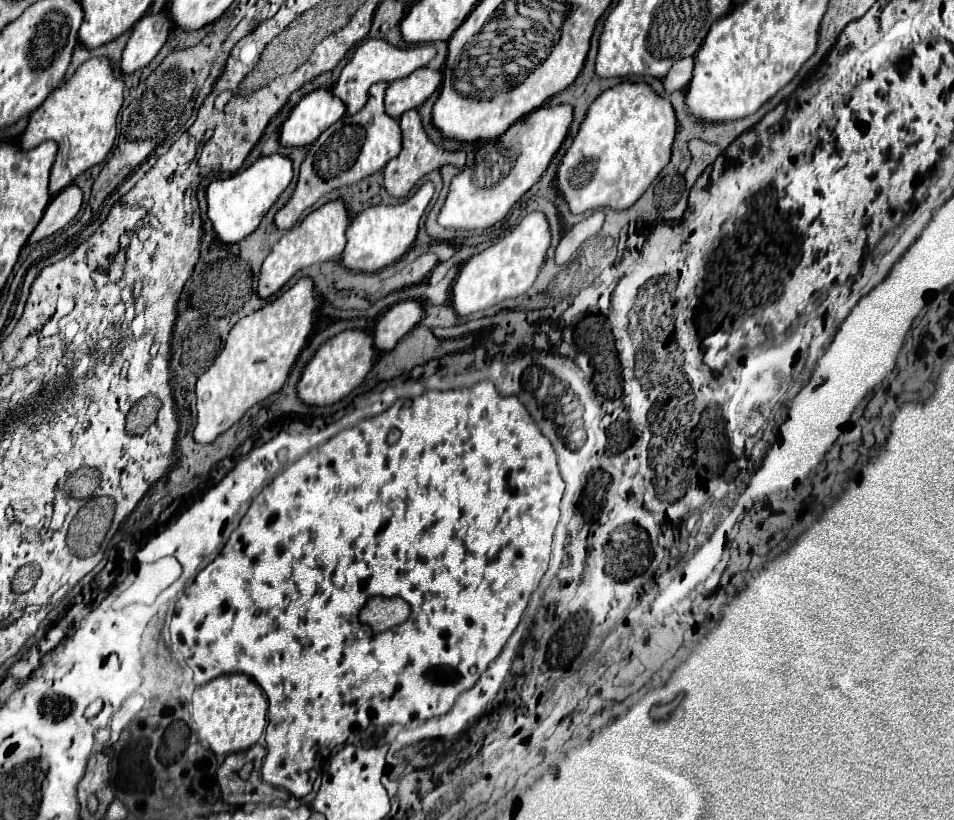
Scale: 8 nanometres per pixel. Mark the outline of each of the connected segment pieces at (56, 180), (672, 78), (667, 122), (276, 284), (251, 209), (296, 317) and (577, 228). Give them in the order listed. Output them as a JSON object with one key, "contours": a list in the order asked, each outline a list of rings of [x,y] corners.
{"contours":[[[[93,57],[77,67],[71,79],[61,83],[41,107],[29,115],[29,123],[21,135],[19,149],[27,151],[39,143],[53,139],[57,141],[57,157],[51,167],[49,193],[57,195],[73,179],[93,165],[101,163],[111,151],[117,135],[117,115],[123,103],[123,81],[113,75],[111,63],[105,57]]],[[[693,57],[679,59],[677,63],[673,63],[673,67],[669,69],[669,73],[663,79],[665,91],[681,91],[681,89],[685,89],[689,85],[691,75],[693,75]]],[[[623,81],[607,91],[603,91],[589,107],[577,137],[573,139],[571,147],[561,157],[557,167],[557,189],[561,191],[563,199],[567,201],[573,215],[597,209],[597,207],[611,207],[615,211],[623,211],[631,207],[653,183],[659,171],[671,161],[671,147],[675,141],[675,115],[673,107],[667,99],[659,97],[647,83],[631,83]]],[[[341,199],[337,201],[329,201],[325,205],[321,205],[319,209],[311,211],[301,223],[293,225],[269,251],[269,255],[265,257],[261,271],[259,271],[259,283],[257,283],[257,295],[261,299],[271,297],[273,293],[277,293],[297,271],[311,267],[315,263],[325,263],[325,261],[335,261],[339,259],[341,251],[345,249],[347,237],[345,231],[349,227],[349,213],[347,207]]],[[[275,153],[269,157],[259,157],[251,167],[247,167],[241,173],[211,181],[205,189],[207,217],[211,219],[217,241],[231,245],[231,243],[237,243],[237,241],[245,239],[247,235],[251,235],[259,227],[259,223],[261,223],[263,215],[269,211],[269,207],[287,189],[291,179],[293,179],[291,159]]],[[[301,277],[293,287],[289,287],[285,293],[281,293],[273,303],[239,319],[233,325],[233,329],[227,335],[223,351],[213,361],[213,365],[197,379],[197,389],[195,389],[195,393],[197,393],[197,425],[193,431],[193,437],[197,443],[203,443],[203,445],[213,443],[223,431],[227,431],[233,423],[237,423],[249,407],[267,399],[269,395],[277,393],[283,387],[291,365],[295,363],[297,355],[305,347],[305,339],[309,339],[309,335],[311,335],[315,309],[317,309],[317,297],[315,297],[313,283],[311,283],[311,279]]],[[[595,211],[595,213],[591,213],[587,219],[579,221],[577,225],[573,225],[573,227],[561,237],[561,241],[559,241],[557,249],[555,249],[555,263],[557,263],[557,265],[567,263],[569,257],[575,253],[575,249],[579,249],[579,245],[581,245],[585,239],[593,237],[593,235],[601,229],[603,219],[605,219],[605,215],[603,215],[601,211]]]]}

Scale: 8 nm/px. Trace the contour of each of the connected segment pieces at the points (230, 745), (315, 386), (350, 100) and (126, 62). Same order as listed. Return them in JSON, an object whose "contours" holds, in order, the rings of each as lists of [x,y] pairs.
{"contours":[[[[229,673],[211,679],[193,693],[193,719],[197,723],[197,733],[203,743],[217,755],[229,755],[253,747],[267,725],[267,697],[259,685],[243,675]]],[[[341,331],[339,335],[327,339],[303,369],[303,375],[297,383],[299,399],[305,405],[317,407],[337,403],[339,399],[347,397],[357,385],[361,385],[361,381],[373,367],[373,355],[373,339],[365,331]]],[[[369,39],[355,51],[351,61],[343,67],[339,79],[333,87],[333,95],[339,97],[345,103],[347,113],[353,115],[365,105],[367,91],[373,83],[377,83],[377,81],[391,83],[395,79],[407,77],[415,69],[425,67],[433,57],[435,57],[435,49],[431,45],[419,45],[419,47],[413,47],[413,49],[399,49],[399,47],[389,45],[385,39]]],[[[161,11],[155,15],[145,15],[143,19],[139,19],[123,49],[121,71],[135,73],[139,69],[143,69],[145,65],[149,65],[153,61],[153,57],[159,53],[159,49],[163,47],[171,25],[173,23],[171,23],[167,11]]]]}

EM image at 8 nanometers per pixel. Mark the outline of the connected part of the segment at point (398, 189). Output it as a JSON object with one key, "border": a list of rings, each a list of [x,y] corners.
{"border":[[[417,109],[405,111],[405,115],[401,115],[399,123],[401,123],[401,131],[403,131],[403,141],[401,141],[403,149],[383,169],[383,183],[385,183],[387,191],[389,191],[389,195],[405,197],[423,175],[427,175],[429,171],[441,169],[443,165],[453,165],[453,167],[459,167],[459,169],[465,165],[465,151],[449,153],[449,151],[445,151],[445,149],[441,149],[441,147],[437,147],[435,143],[429,141],[427,133],[421,127],[421,117],[419,117]]]}

